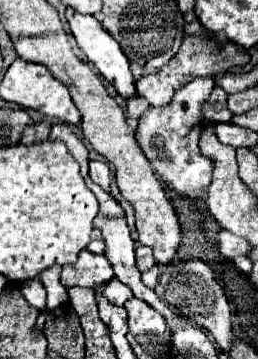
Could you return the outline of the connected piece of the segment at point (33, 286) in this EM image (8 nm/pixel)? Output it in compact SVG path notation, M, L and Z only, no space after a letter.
M37 278L21 284L21 292L23 292L23 296L27 298L27 302L29 302L31 306L35 306L37 310L45 310L45 308L47 308L47 306L45 306L47 294L45 294L43 284L41 284Z

